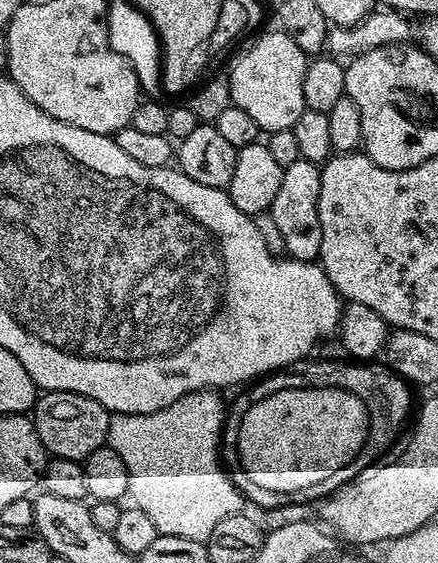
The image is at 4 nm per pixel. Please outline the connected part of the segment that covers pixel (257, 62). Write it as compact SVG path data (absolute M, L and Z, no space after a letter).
M281 29L262 35L230 67L230 102L244 109L266 133L292 129L304 113L304 73L308 57Z

